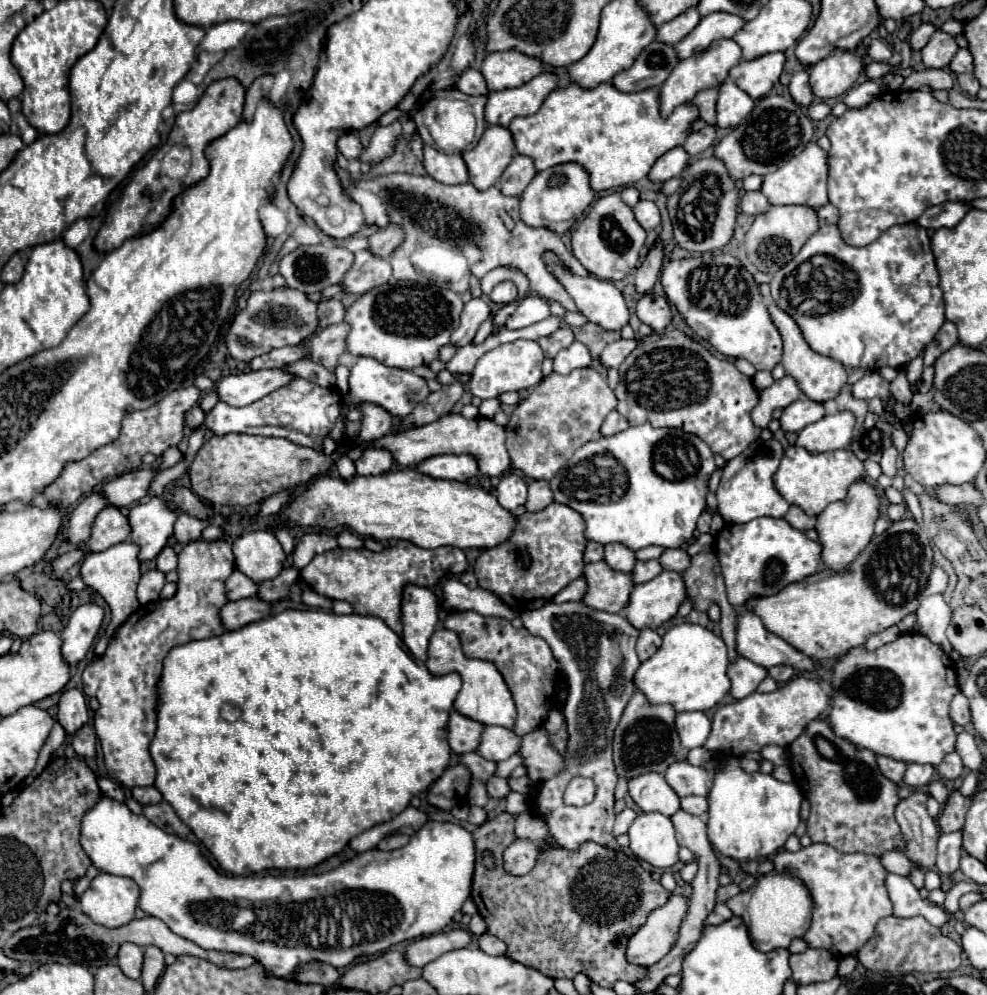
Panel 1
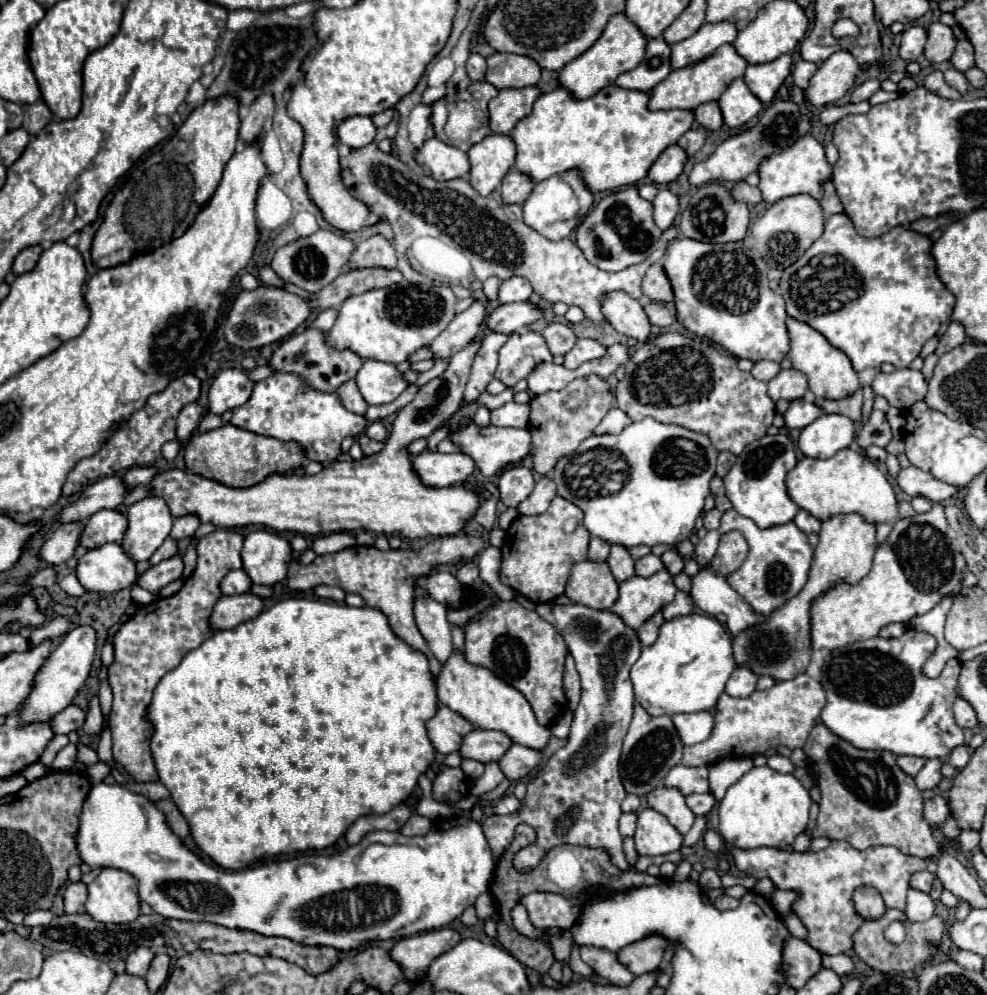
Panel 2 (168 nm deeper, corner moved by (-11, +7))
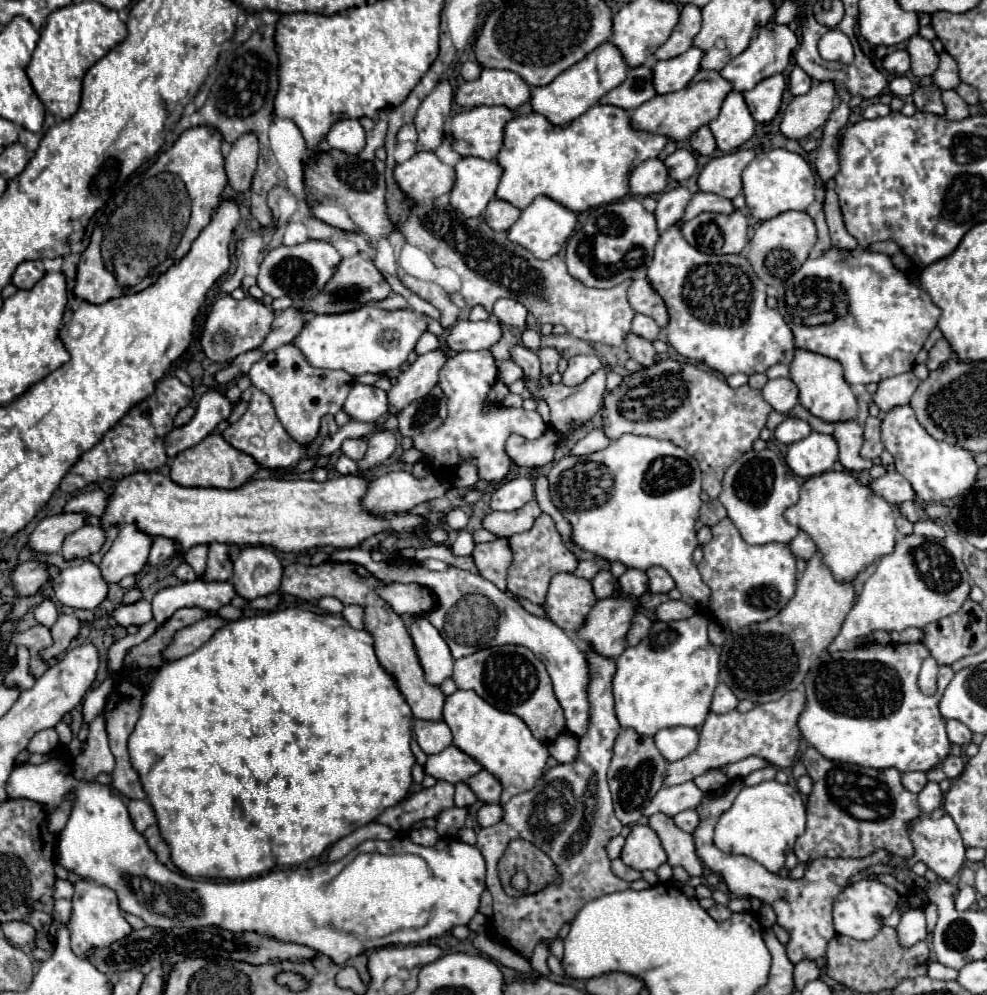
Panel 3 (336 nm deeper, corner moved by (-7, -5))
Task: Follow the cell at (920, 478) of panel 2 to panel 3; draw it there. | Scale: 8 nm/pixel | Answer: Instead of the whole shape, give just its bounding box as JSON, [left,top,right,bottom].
[869,472,915,504]

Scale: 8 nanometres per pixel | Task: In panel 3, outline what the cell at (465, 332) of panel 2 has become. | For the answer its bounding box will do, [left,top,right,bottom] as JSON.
[387,348,447,416]

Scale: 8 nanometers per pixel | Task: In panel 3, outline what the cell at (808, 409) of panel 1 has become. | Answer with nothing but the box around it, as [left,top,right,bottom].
[775,416,811,444]

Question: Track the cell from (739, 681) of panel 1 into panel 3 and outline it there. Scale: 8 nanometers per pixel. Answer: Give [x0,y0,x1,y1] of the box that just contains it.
[711,684,737,714]

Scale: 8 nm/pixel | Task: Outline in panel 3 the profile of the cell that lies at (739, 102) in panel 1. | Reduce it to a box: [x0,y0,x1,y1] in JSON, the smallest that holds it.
[709,92,755,152]

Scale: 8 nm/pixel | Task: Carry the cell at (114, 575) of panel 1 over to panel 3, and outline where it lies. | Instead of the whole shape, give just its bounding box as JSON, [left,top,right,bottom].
[51,560,107,608]

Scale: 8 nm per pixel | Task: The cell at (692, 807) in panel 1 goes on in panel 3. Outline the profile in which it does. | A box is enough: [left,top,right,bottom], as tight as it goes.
[673,810,699,832]

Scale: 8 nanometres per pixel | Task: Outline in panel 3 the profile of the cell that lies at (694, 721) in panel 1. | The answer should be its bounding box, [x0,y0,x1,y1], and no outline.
[653,726,697,762]

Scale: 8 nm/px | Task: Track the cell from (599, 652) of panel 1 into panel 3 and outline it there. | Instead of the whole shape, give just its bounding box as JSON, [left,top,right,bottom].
[475,650,629,958]

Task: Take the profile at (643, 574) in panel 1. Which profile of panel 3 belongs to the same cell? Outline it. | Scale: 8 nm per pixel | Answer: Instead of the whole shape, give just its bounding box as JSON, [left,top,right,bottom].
[617,570,647,598]

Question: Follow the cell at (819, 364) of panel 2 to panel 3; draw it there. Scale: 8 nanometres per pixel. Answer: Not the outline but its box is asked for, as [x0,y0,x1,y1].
[791,350,857,422]

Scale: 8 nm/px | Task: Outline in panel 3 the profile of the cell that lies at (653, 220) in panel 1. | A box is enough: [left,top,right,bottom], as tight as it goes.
[655,186,691,232]

